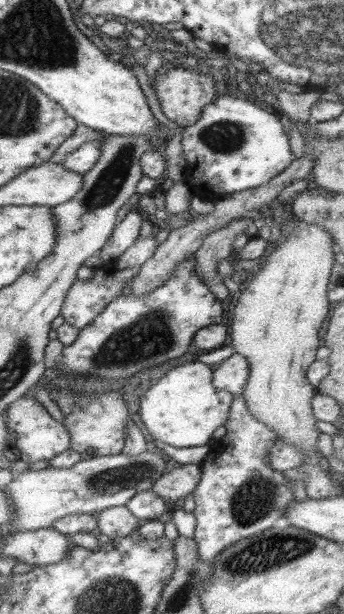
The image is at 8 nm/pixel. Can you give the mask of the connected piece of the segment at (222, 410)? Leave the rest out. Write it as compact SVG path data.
M191 361L169 370L155 386L151 386L139 402L139 414L149 434L177 448L208 444L213 433L226 424L234 395L213 387L213 371L209 365Z

